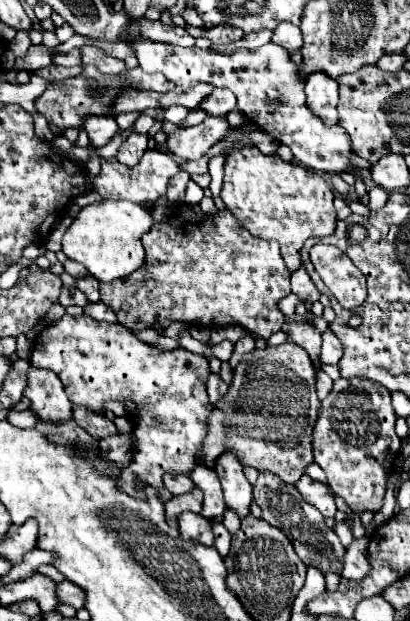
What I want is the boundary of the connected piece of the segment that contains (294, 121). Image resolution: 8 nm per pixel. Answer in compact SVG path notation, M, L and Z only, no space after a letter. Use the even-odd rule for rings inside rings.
M135 40L135 56L145 72L161 72L179 88L189 90L195 84L211 84L213 88L229 88L237 96L237 108L255 122L263 132L271 134L279 144L287 144L295 156L295 162L317 172L353 172L359 176L359 168L353 166L349 154L351 136L343 126L327 126L319 116L307 108L303 92L301 66L291 60L291 54L269 42L257 50L235 50L233 54L217 54L211 50L181 48L165 42Z

